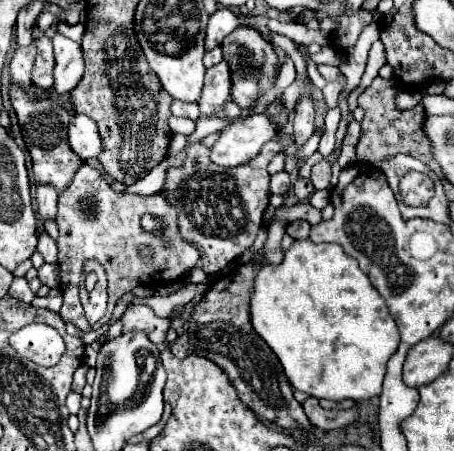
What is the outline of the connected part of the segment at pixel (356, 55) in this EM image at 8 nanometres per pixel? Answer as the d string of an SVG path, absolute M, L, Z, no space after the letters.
M371 22L359 36L357 44L353 50L349 50L341 64L339 64L339 70L341 74L345 76L345 86L343 86L343 94L351 94L359 82L361 82L361 76L365 72L365 62L367 62L367 52L371 48L371 44L379 40L379 24Z

